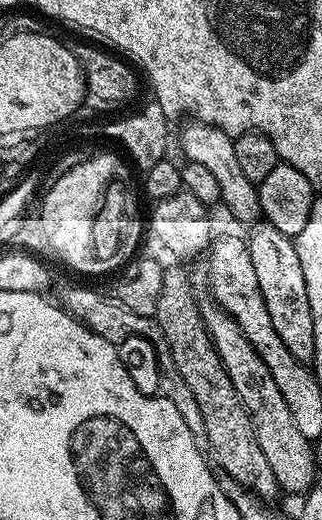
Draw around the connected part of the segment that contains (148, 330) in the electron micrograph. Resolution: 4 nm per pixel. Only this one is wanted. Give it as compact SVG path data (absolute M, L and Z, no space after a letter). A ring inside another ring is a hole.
M91 288L69 289L64 294L63 300L61 299L61 304L86 328L93 330L106 340L120 342L119 340L125 339L126 336L144 336L151 343L151 348L155 351L156 358L159 359L159 372L163 375L162 395L166 396L169 402L173 402L173 406L177 406L177 410L180 412L181 418L185 418L185 426L189 426L189 434L193 434L193 442L197 442L197 446L203 453L210 453L209 434L205 434L205 422L201 419L201 406L197 402L197 398L193 398L193 390L189 390L189 386L185 386L185 382L169 354L169 342L165 342L165 334L161 334L159 325L155 323L154 319L141 314L133 314L133 310L121 306L110 295L102 296L101 293L94 292Z

